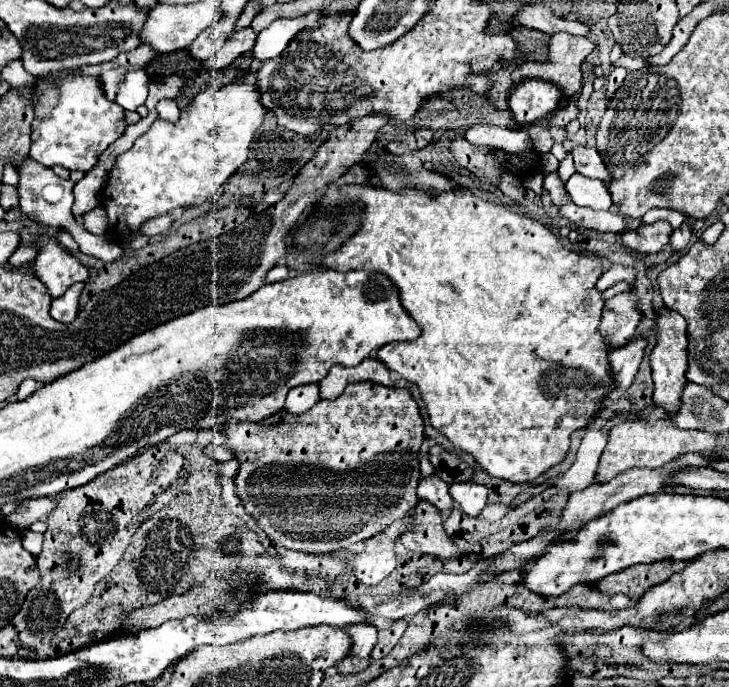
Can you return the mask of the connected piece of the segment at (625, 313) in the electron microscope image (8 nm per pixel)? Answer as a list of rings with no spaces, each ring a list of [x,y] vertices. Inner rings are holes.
[[[619,293],[605,303],[597,333],[609,343],[609,349],[617,349],[633,339],[637,323],[637,297],[631,293]]]

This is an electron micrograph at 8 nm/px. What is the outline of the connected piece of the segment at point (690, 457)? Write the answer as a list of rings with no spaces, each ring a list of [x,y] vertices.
[[[685,453],[683,457],[679,457],[679,459],[671,461],[671,463],[667,463],[667,465],[661,467],[661,469],[629,469],[629,471],[617,475],[615,479],[611,479],[611,481],[607,481],[607,483],[593,483],[593,485],[589,485],[589,487],[583,489],[583,491],[571,493],[571,495],[569,495],[569,501],[567,501],[567,505],[565,505],[565,509],[563,509],[563,513],[559,515],[559,523],[553,525],[553,527],[543,527],[539,533],[541,533],[541,535],[553,533],[553,541],[551,541],[551,543],[571,539],[585,523],[589,523],[589,521],[593,521],[593,519],[597,519],[597,517],[609,513],[609,511],[615,509],[617,505],[627,503],[627,501],[631,501],[631,499],[637,499],[637,497],[641,497],[641,495],[645,495],[645,493],[657,493],[657,491],[661,491],[661,487],[665,487],[667,483],[671,483],[671,481],[669,481],[669,473],[671,473],[673,469],[677,469],[677,467],[683,467],[683,465],[703,465],[703,467],[705,467],[705,465],[709,465],[709,461],[703,459],[703,453]]]

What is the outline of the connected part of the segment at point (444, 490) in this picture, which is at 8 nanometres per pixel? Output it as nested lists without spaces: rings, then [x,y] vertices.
[[[437,475],[421,479],[417,495],[419,495],[421,501],[429,501],[439,511],[453,507],[453,501],[451,501],[451,495],[449,495],[449,485],[445,481],[441,481],[441,477],[437,477]]]

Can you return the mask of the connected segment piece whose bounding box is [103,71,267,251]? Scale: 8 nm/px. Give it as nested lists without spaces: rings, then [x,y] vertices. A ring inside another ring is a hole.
[[[245,71],[225,87],[207,87],[181,111],[177,123],[157,119],[129,151],[121,153],[109,171],[103,205],[109,215],[109,235],[123,251],[139,235],[139,225],[175,207],[201,205],[247,161],[249,143],[261,127],[267,109],[257,89],[257,71]]]

